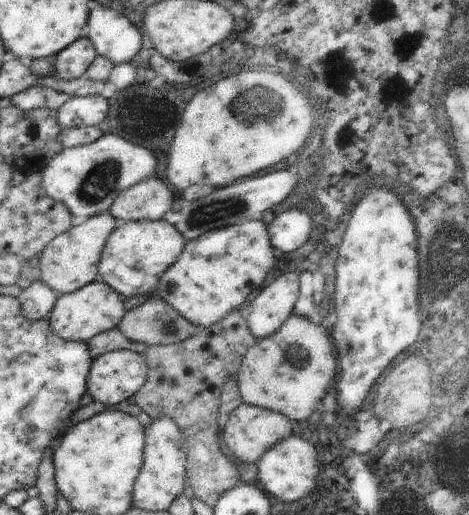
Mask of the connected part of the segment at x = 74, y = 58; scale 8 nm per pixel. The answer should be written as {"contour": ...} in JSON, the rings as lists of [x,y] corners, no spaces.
{"contour":[[[80,37],[65,50],[58,53],[55,61],[54,80],[72,81],[84,75],[98,55],[95,45],[88,37]]]}

